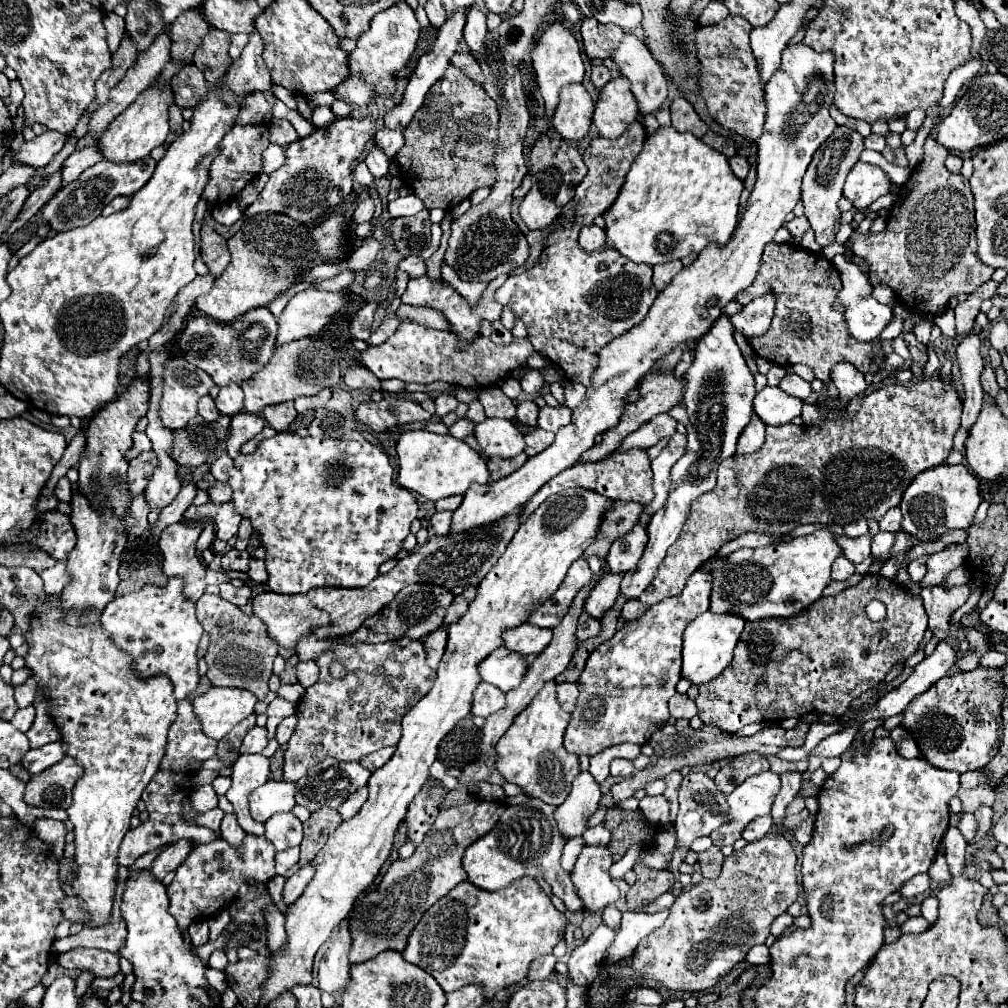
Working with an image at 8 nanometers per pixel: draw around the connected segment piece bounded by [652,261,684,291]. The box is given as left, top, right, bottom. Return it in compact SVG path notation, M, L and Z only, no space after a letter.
M668 261L668 263L656 265L656 267L654 267L654 277L652 277L656 289L662 291L662 289L672 281L672 277L682 271L682 267L684 267L684 265L682 265L680 261Z

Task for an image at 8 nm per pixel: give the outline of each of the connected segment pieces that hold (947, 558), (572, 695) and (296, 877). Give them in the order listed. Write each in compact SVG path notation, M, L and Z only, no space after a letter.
M948 545L946 549L942 549L940 553L934 553L928 557L928 565L926 565L926 575L920 581L920 585L944 585L946 575L960 567L964 563L968 555L968 547L964 545Z
M560 683L556 687L556 699L564 711L568 711L568 713L574 711L576 697L578 697L578 685L576 683Z
M308 863L306 867L298 869L298 873L294 873L292 877L288 877L288 879L286 879L286 885L284 885L284 891L282 891L282 901L284 901L286 905L294 903L294 901L302 895L304 887L306 887L308 881L312 879L312 875L314 875L314 865Z

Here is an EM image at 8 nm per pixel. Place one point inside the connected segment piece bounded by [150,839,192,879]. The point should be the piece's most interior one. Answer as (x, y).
(169, 860)

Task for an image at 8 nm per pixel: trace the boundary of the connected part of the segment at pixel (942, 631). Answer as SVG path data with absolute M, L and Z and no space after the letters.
M922 587L920 597L924 611L928 613L928 629L932 631L932 637L944 641L944 637L950 635L950 615L966 603L970 597L970 587Z

